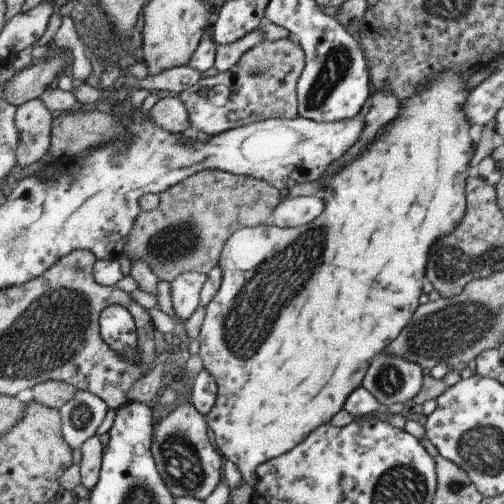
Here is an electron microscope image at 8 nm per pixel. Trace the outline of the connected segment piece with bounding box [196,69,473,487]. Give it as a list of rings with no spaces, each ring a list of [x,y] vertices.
[[[447,69],[446,71],[441,71],[438,75],[433,75],[430,79],[426,80],[426,83],[419,83],[418,89],[410,97],[399,102],[398,112],[389,121],[389,124],[386,123],[386,125],[382,127],[382,131],[371,141],[371,144],[367,146],[367,150],[365,150],[365,152],[361,151],[359,156],[355,157],[355,160],[350,160],[344,167],[341,167],[328,180],[326,187],[319,190],[318,196],[322,202],[322,209],[310,223],[305,223],[298,227],[285,228],[281,228],[273,224],[240,228],[239,230],[234,230],[231,233],[231,236],[223,243],[217,264],[221,271],[221,282],[216,294],[204,307],[205,315],[198,336],[196,337],[199,343],[198,357],[201,359],[202,368],[212,376],[212,379],[216,384],[214,405],[206,414],[205,421],[209,428],[211,441],[213,442],[214,447],[220,452],[222,458],[225,457],[224,460],[230,460],[233,464],[235,464],[235,466],[237,466],[240,477],[250,487],[253,487],[255,483],[254,470],[256,466],[291,450],[291,448],[298,445],[301,440],[303,440],[303,438],[311,432],[311,430],[315,430],[315,428],[317,428],[317,426],[321,426],[321,424],[327,424],[329,420],[333,418],[333,414],[341,410],[341,406],[343,406],[345,398],[347,398],[351,392],[360,386],[360,382],[362,381],[371,360],[373,360],[375,355],[383,352],[384,348],[392,340],[395,340],[395,338],[399,336],[399,332],[406,327],[411,315],[419,306],[417,298],[421,296],[421,286],[423,284],[423,282],[421,282],[421,278],[423,278],[423,272],[425,272],[425,260],[427,260],[427,250],[429,250],[429,246],[431,246],[435,240],[439,240],[441,236],[447,236],[449,232],[453,232],[453,230],[459,226],[459,222],[461,222],[464,217],[463,212],[465,212],[465,198],[463,198],[463,194],[465,194],[465,178],[467,178],[467,166],[465,166],[465,164],[469,164],[469,158],[471,158],[471,154],[473,154],[473,146],[471,146],[473,142],[471,142],[471,138],[469,138],[469,124],[467,124],[467,118],[465,118],[464,110],[461,108],[470,94],[468,84],[465,82],[467,74],[471,74],[471,72],[461,74],[460,72]]]

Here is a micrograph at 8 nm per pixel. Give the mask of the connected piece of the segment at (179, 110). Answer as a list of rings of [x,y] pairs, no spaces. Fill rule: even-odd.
[[[178,96],[163,97],[152,106],[147,115],[168,133],[181,133],[190,127],[186,106]]]

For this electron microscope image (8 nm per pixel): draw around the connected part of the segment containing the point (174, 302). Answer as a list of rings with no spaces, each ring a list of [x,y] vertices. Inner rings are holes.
[[[184,272],[169,283],[169,296],[175,318],[185,321],[198,308],[199,290],[203,282],[205,282],[203,273]]]

